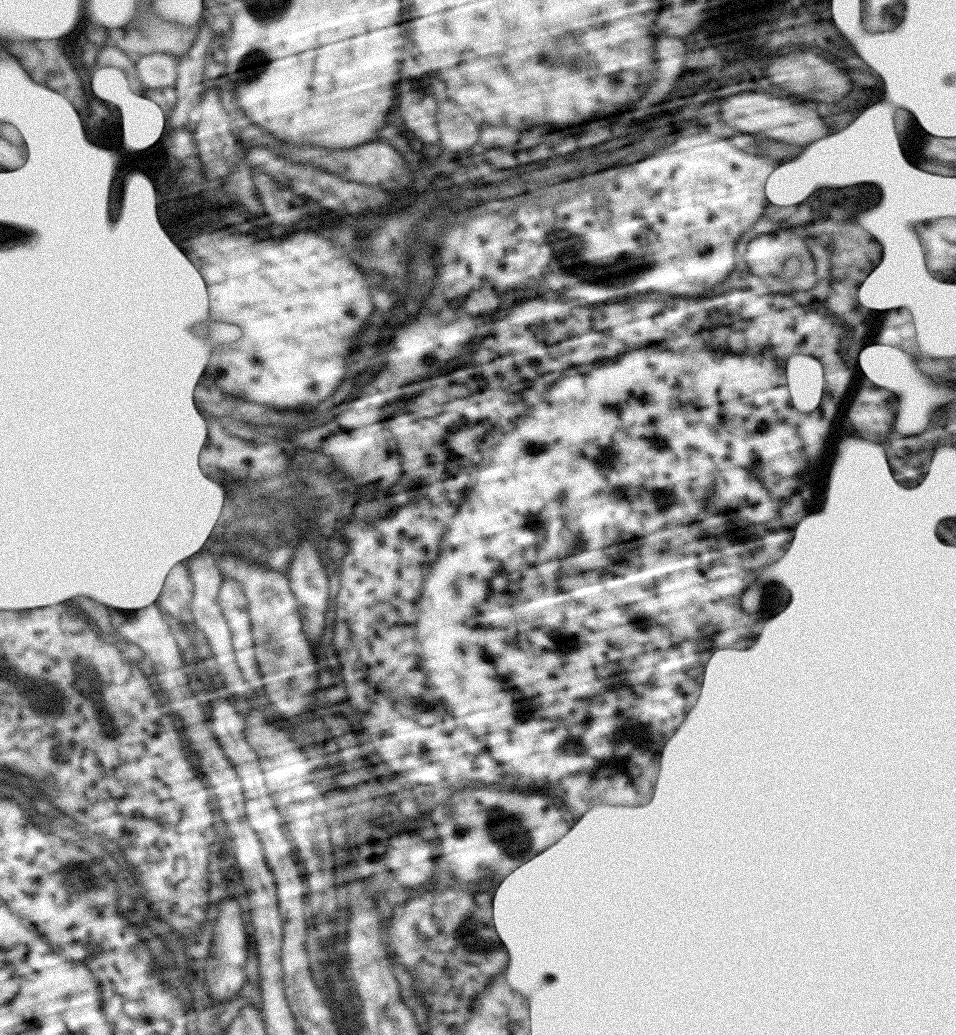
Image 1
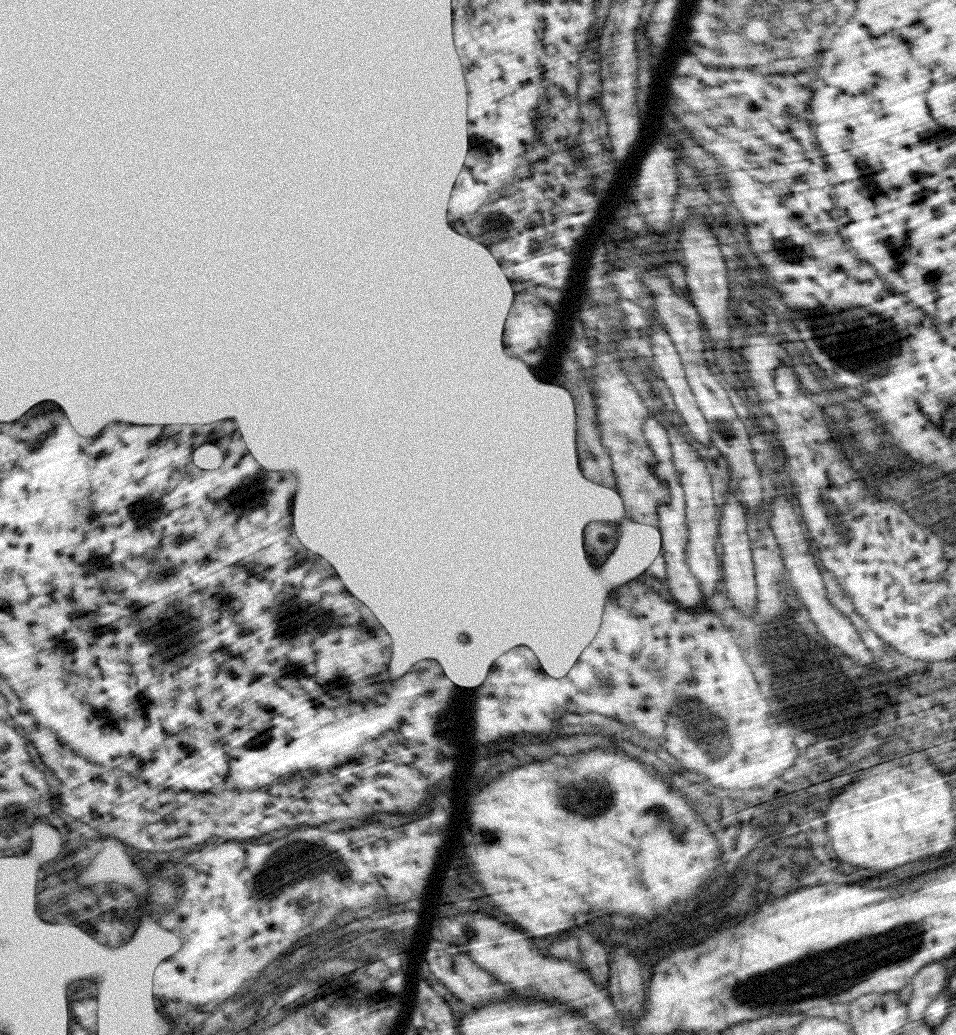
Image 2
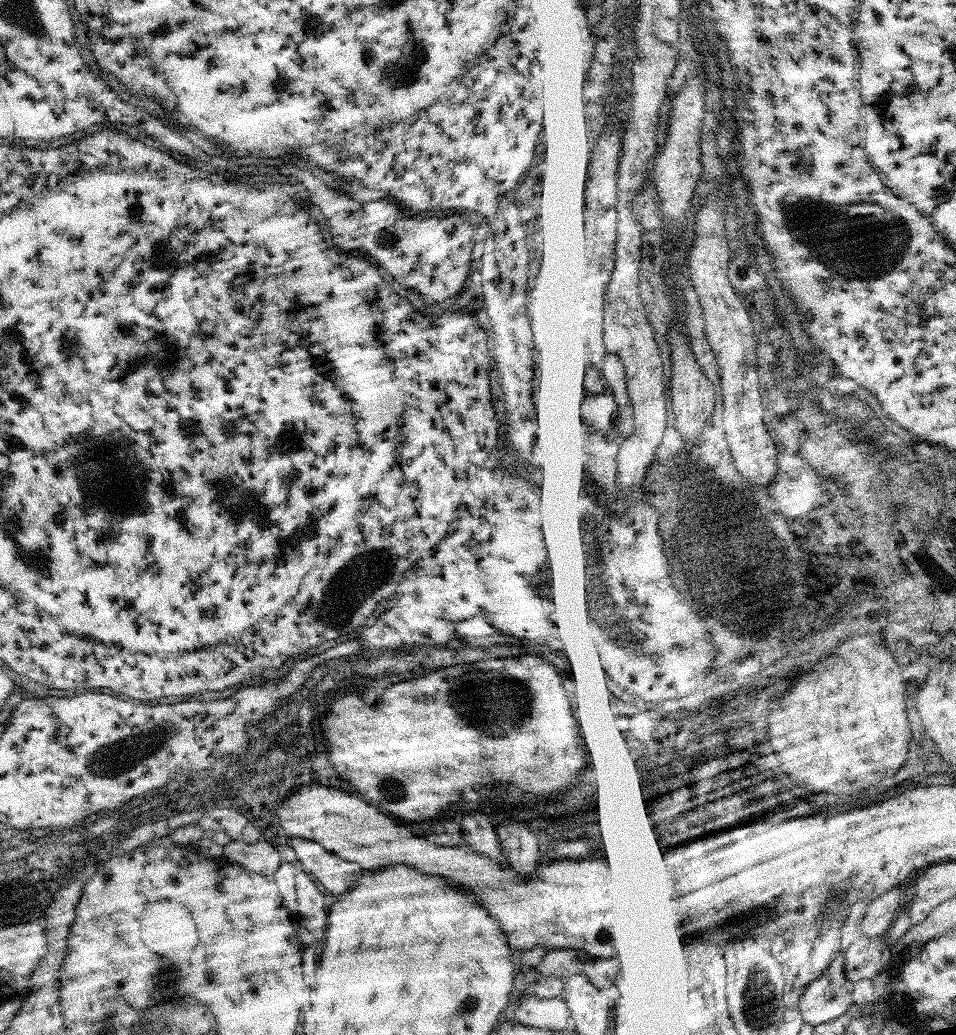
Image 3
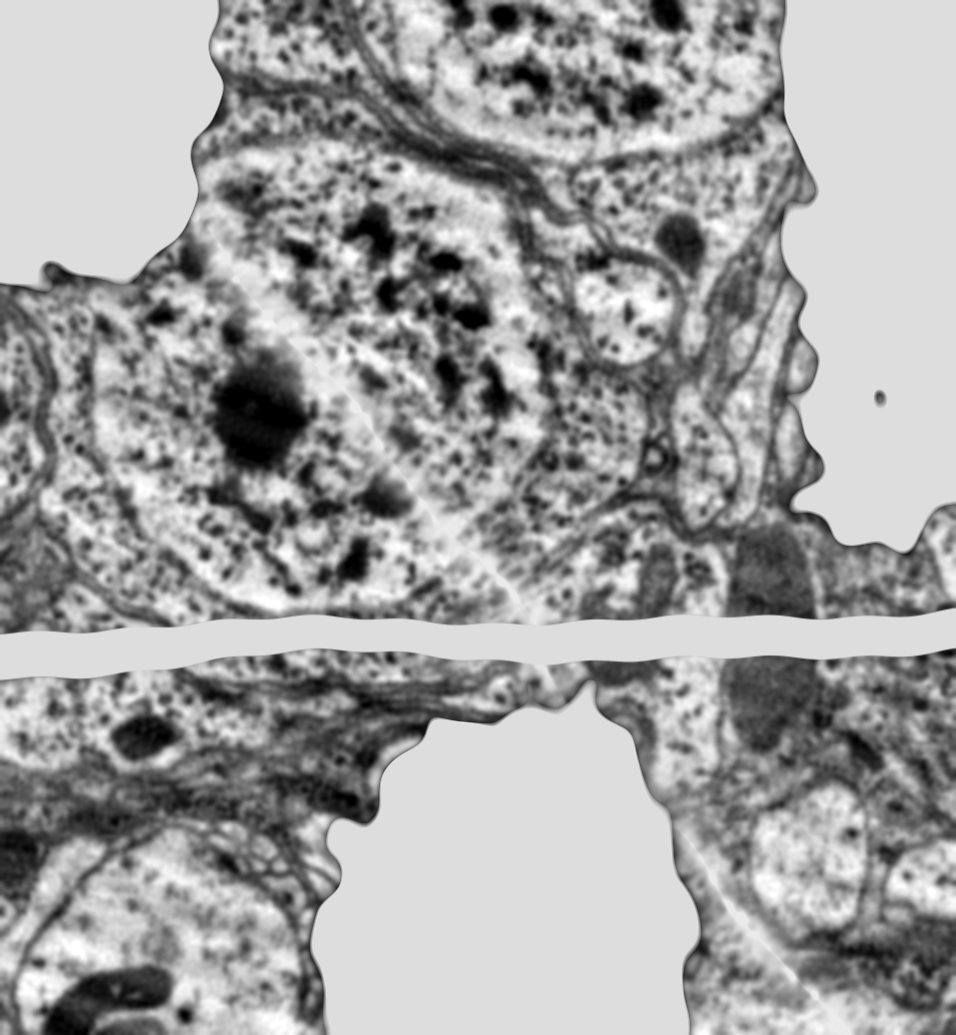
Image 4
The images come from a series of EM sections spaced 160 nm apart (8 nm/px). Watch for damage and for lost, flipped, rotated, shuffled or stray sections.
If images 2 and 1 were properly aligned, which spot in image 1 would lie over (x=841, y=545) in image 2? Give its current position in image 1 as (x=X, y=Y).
(x=89, y=676)

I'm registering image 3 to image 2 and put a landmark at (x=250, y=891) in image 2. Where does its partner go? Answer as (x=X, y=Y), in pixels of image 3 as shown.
(x=123, y=747)

